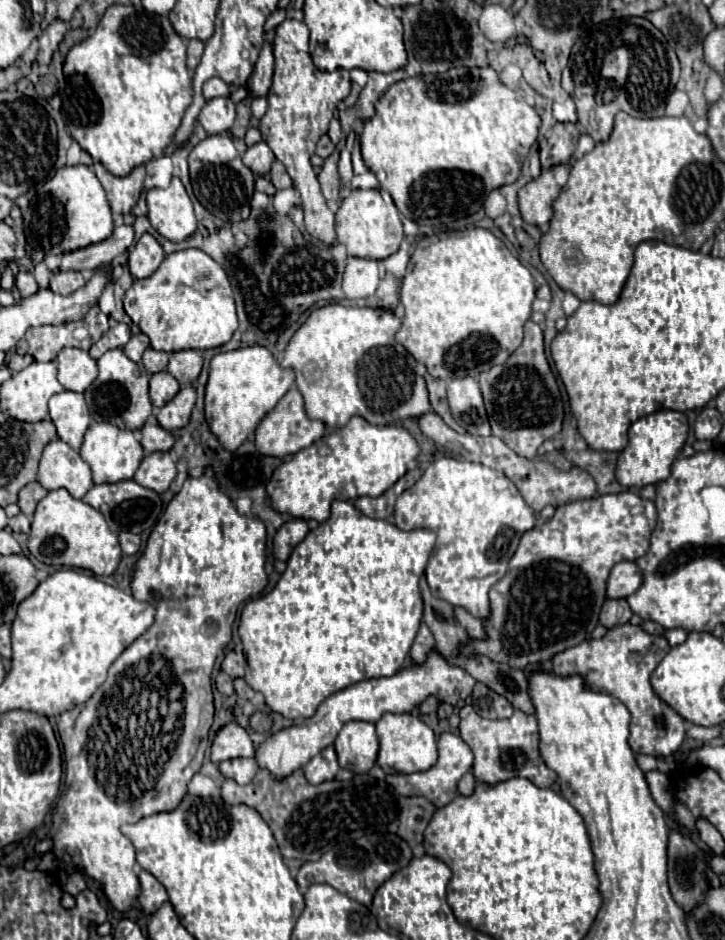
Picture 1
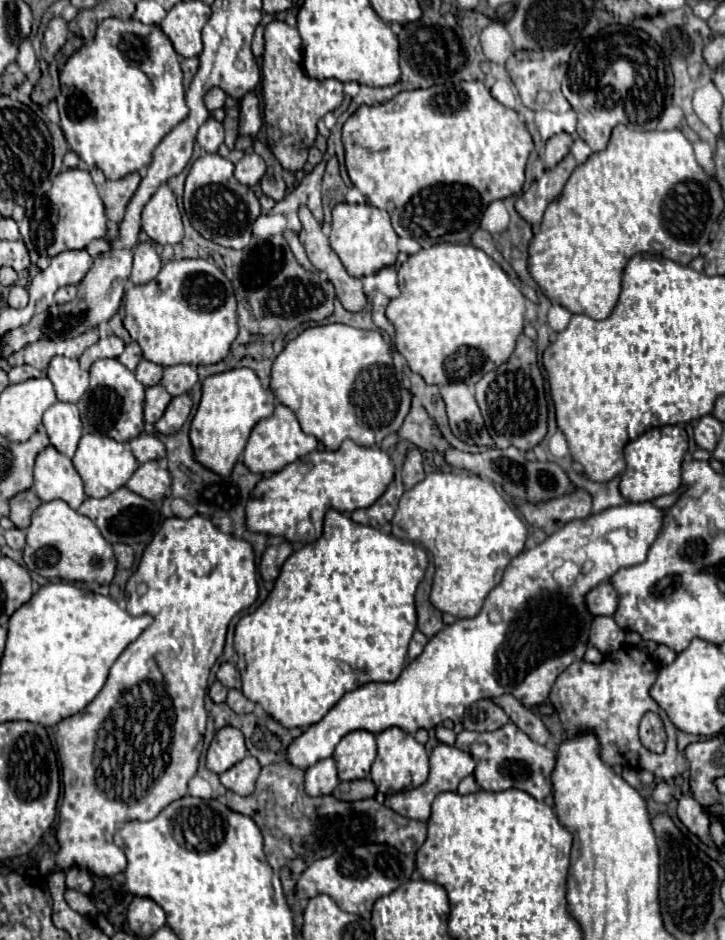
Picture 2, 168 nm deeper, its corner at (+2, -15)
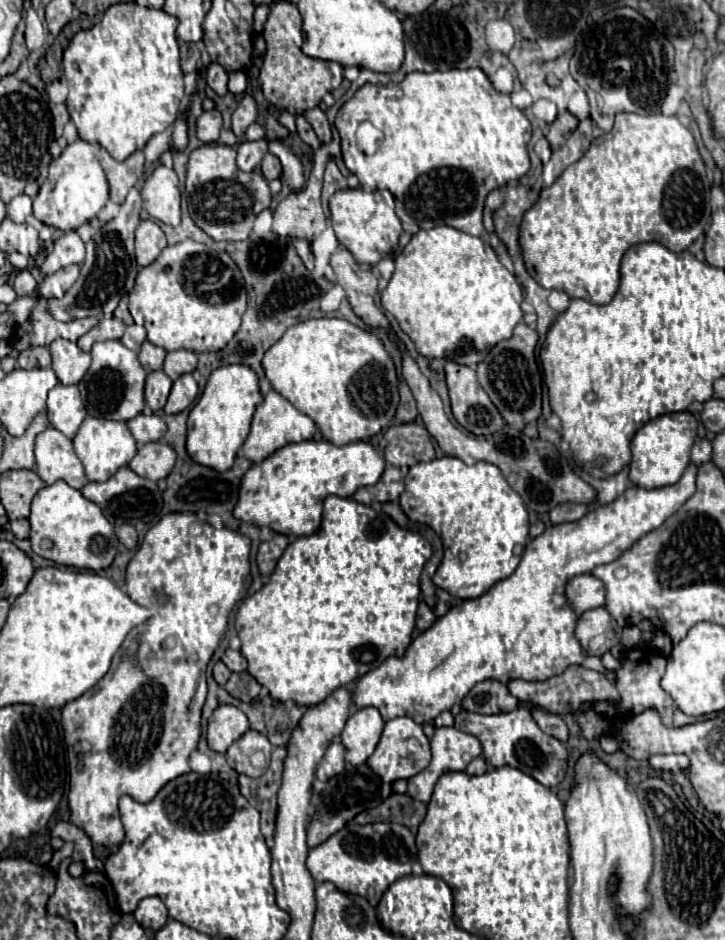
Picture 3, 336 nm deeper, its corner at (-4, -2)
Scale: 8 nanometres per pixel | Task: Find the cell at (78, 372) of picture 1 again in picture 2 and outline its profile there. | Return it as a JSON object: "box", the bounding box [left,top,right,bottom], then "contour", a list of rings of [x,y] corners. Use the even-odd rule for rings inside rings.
{"box":[47,356,89,402],"contour":[[[55,356],[51,360],[47,376],[55,386],[59,402],[79,402],[89,386],[89,372],[81,370],[77,360],[65,356]]]}

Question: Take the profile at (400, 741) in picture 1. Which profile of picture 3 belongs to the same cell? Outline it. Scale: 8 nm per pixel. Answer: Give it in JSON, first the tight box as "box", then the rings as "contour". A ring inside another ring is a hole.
{"box":[367,717,431,781],"contour":[[[397,717],[385,723],[381,741],[375,749],[375,753],[367,759],[367,765],[383,779],[383,781],[397,781],[397,779],[409,779],[423,771],[431,761],[431,749],[429,749],[429,739],[423,733],[423,727],[417,725],[409,717]]]}

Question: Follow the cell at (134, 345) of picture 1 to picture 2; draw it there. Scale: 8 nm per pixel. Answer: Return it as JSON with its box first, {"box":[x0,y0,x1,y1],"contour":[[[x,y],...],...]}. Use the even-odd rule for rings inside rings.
{"box":[119,342,143,372],"contour":[[[131,342],[131,344],[125,346],[125,352],[119,356],[119,362],[121,362],[123,366],[127,366],[131,372],[135,372],[135,368],[137,368],[137,364],[139,364],[141,358],[143,358],[143,356],[141,356],[139,344],[137,344],[137,342]]]}

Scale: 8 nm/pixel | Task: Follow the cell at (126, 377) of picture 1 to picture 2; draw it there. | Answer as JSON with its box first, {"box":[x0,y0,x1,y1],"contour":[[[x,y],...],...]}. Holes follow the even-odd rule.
{"box":[77,358,145,442],"contour":[[[105,358],[97,360],[91,366],[91,384],[85,396],[77,402],[81,410],[81,420],[85,432],[99,432],[111,436],[117,442],[129,442],[143,432],[143,402],[145,402],[145,386],[139,384],[133,372],[129,372],[119,360]]]}

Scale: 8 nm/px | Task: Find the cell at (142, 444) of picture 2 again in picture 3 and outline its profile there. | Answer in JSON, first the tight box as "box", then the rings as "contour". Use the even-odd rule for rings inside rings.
{"box":[127,413,167,445],"contour":[[[143,413],[129,419],[127,427],[139,445],[149,441],[159,441],[167,431],[167,425],[159,415],[143,415]]]}

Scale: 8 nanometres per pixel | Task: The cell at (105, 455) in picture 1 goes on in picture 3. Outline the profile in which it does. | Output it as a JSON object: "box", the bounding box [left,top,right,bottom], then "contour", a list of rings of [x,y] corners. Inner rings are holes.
{"box":[73,417,137,481],"contour":[[[87,417],[81,423],[77,435],[73,437],[73,447],[85,467],[85,477],[89,481],[109,479],[117,469],[125,467],[137,453],[135,439],[123,421],[111,421],[111,419],[99,419],[99,417]]]}

